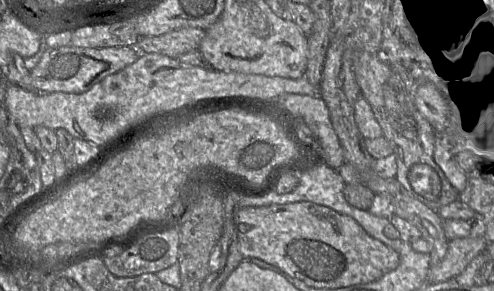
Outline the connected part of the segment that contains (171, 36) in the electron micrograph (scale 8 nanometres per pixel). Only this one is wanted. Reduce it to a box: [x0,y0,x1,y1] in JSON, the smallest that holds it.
[137,27,206,58]

